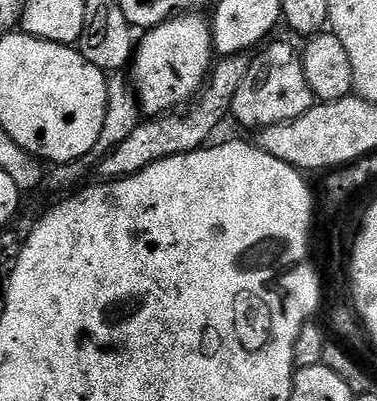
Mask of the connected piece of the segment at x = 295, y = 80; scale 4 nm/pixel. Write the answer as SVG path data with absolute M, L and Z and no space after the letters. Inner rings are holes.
M270 44L258 53L259 57L256 55L252 59L249 74L245 74L245 82L241 82L231 103L233 120L252 130L277 126L281 122L293 122L317 103L313 90L309 88L309 81L305 78L300 49L291 44Z

